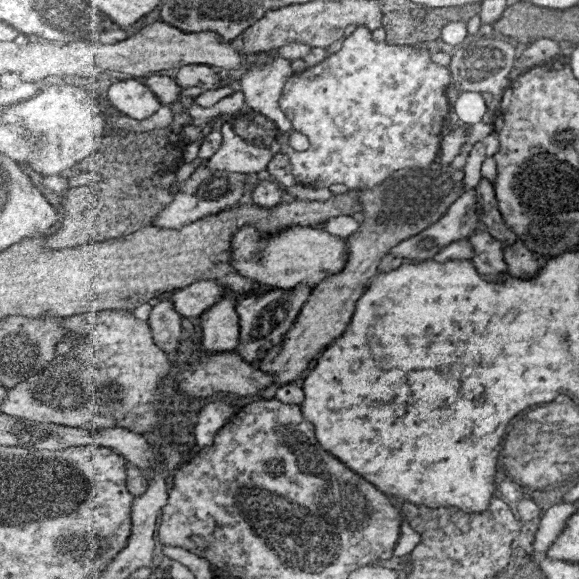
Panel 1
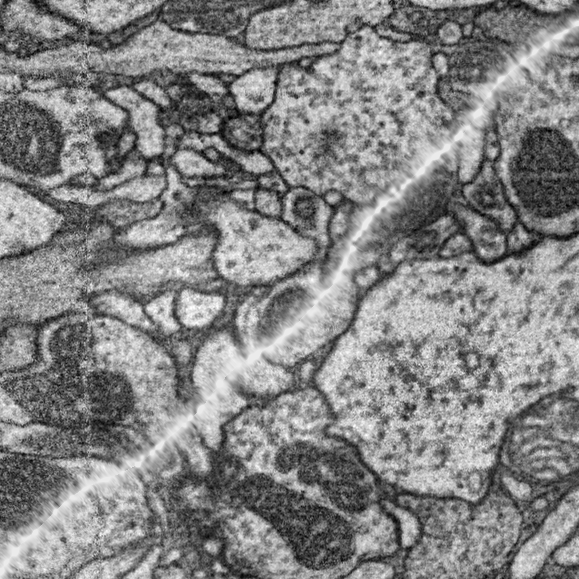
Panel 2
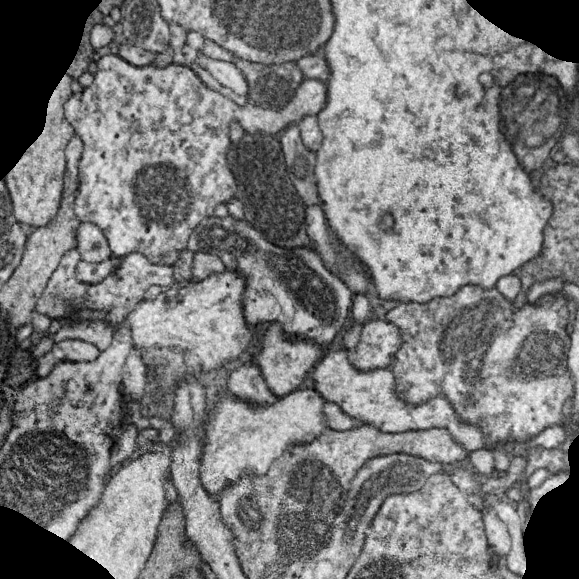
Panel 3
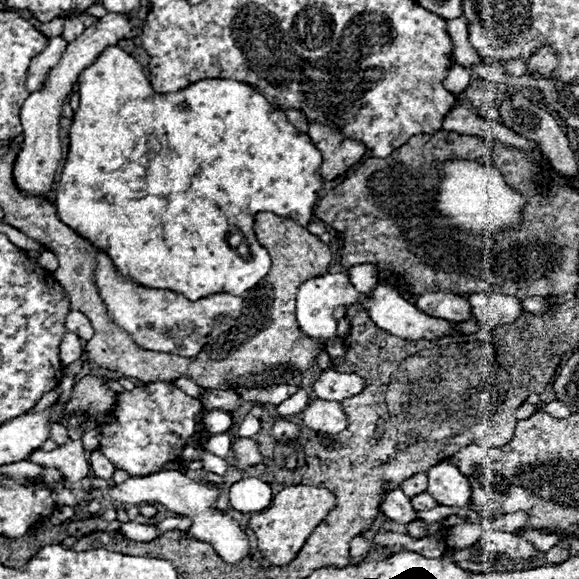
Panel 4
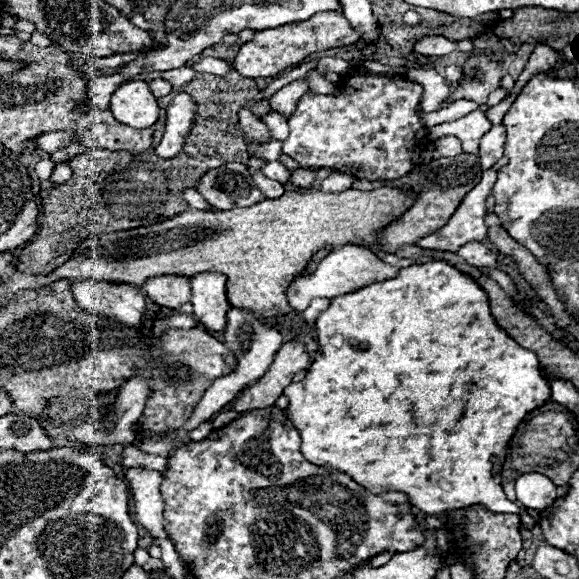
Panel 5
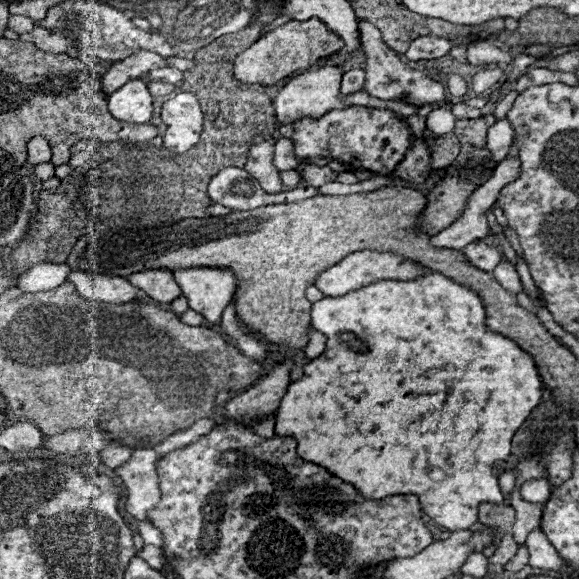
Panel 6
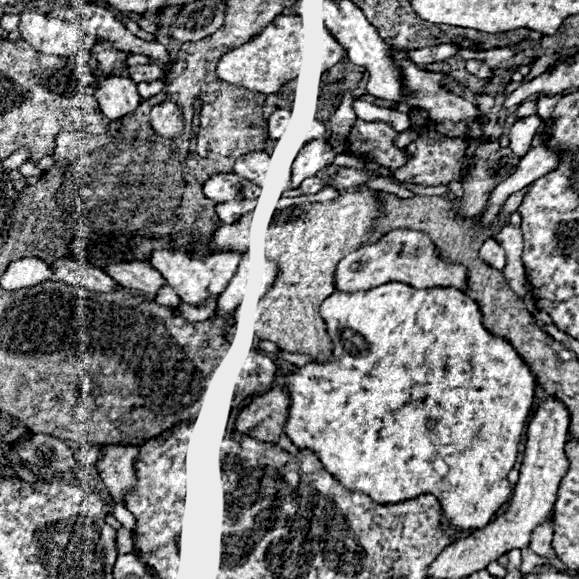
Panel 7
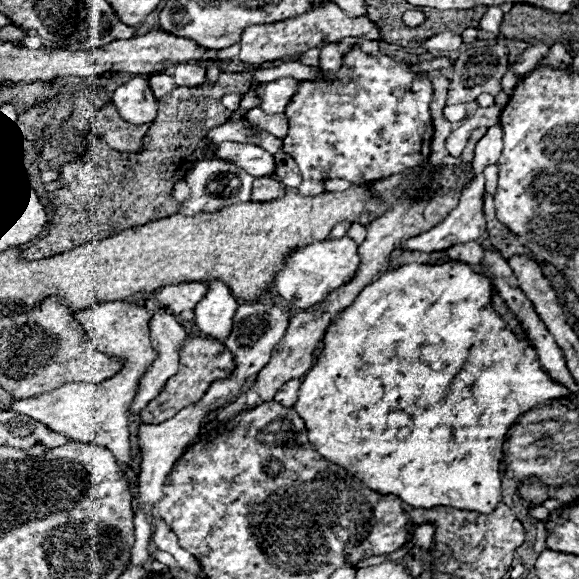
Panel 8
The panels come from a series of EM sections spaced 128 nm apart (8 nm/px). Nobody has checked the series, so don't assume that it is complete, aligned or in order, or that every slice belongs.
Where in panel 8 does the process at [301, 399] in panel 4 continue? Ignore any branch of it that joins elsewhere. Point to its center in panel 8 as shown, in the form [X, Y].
[239, 131]

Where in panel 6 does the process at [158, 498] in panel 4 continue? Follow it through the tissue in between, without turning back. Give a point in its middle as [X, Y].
[319, 0]

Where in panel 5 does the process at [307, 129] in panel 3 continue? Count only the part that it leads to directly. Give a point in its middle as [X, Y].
[476, 254]

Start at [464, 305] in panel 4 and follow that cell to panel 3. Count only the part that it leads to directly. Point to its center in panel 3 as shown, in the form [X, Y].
[285, 362]

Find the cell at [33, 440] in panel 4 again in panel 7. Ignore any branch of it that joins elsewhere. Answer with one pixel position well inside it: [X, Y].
[537, 162]

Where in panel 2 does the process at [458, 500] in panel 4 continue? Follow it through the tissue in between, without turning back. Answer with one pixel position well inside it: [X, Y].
[143, 114]

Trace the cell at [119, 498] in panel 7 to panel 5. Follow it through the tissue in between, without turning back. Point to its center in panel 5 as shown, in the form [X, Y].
[146, 486]

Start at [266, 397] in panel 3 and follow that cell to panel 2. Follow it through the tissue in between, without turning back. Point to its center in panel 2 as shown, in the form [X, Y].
[161, 310]

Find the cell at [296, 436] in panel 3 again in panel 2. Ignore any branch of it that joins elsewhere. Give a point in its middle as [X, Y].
[119, 305]

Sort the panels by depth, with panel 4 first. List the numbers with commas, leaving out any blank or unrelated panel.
4, 7, 6, 5, 8, 1, 2, 3

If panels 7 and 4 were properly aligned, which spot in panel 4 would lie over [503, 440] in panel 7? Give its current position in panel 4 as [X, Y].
[83, 140]

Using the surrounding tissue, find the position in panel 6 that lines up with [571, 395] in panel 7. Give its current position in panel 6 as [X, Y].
[567, 394]

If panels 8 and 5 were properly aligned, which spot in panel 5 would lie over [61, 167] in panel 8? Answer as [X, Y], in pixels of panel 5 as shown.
[61, 167]

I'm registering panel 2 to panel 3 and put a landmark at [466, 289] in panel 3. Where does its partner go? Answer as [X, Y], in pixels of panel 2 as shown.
[361, 448]

